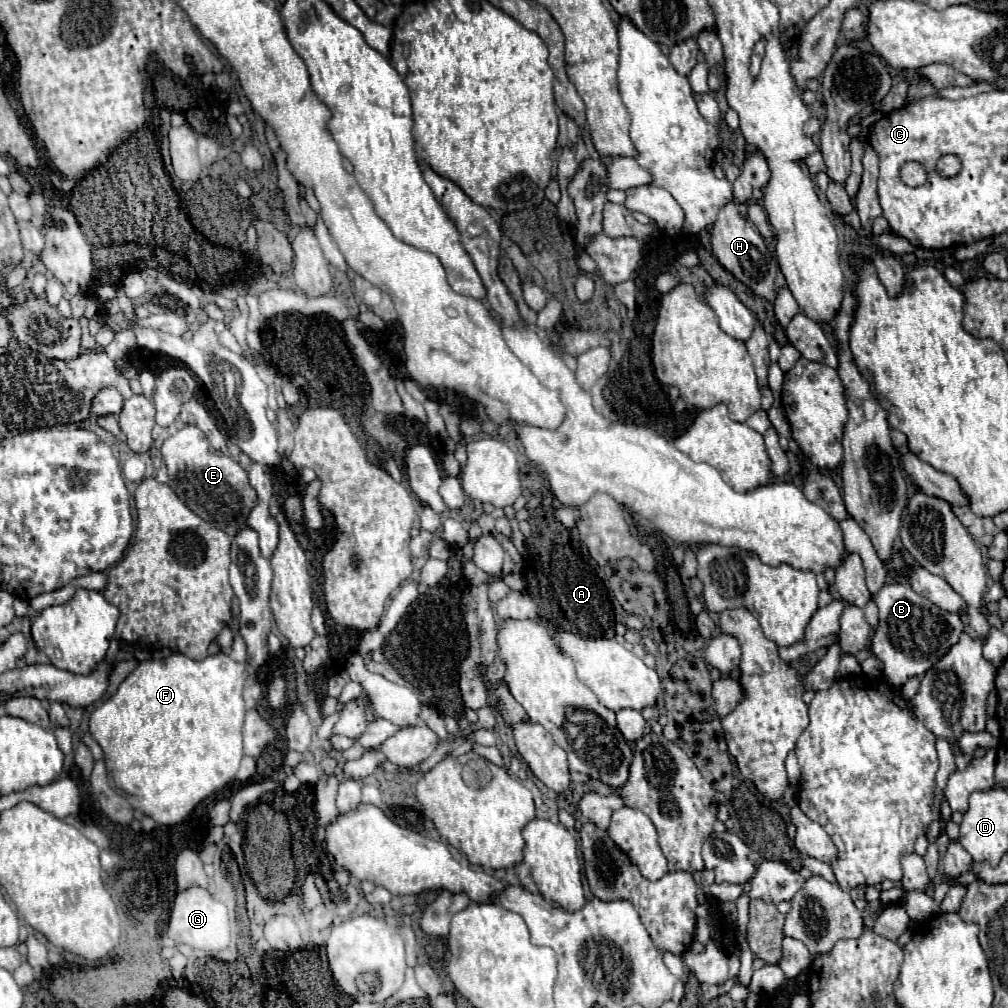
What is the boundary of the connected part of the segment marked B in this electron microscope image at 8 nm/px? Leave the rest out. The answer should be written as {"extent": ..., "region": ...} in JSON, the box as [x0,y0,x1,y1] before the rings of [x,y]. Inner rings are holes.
{"extent":[870,582,964,686],"region":[[[898,582],[898,584],[888,584],[884,586],[878,594],[876,594],[876,604],[878,604],[878,626],[874,628],[874,636],[872,636],[872,644],[870,644],[870,652],[882,662],[884,666],[884,680],[890,682],[892,686],[904,686],[910,678],[922,678],[940,658],[944,658],[950,648],[960,640],[960,634],[964,630],[964,624],[960,620],[958,614],[954,612],[946,612],[942,608],[938,608],[934,602],[930,602],[928,598],[916,594],[908,582]]]}

